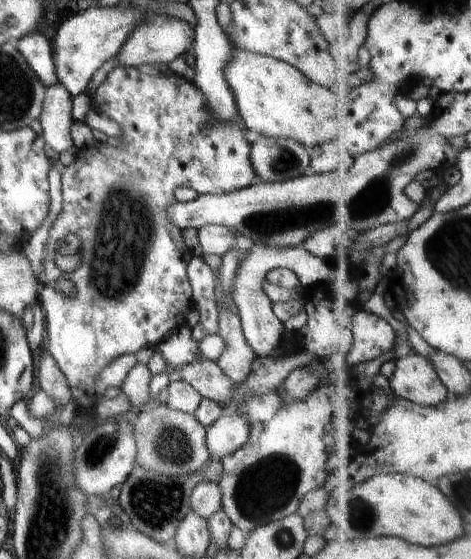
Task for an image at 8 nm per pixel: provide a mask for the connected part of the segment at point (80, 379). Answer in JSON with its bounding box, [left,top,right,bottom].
[38,66,261,434]

